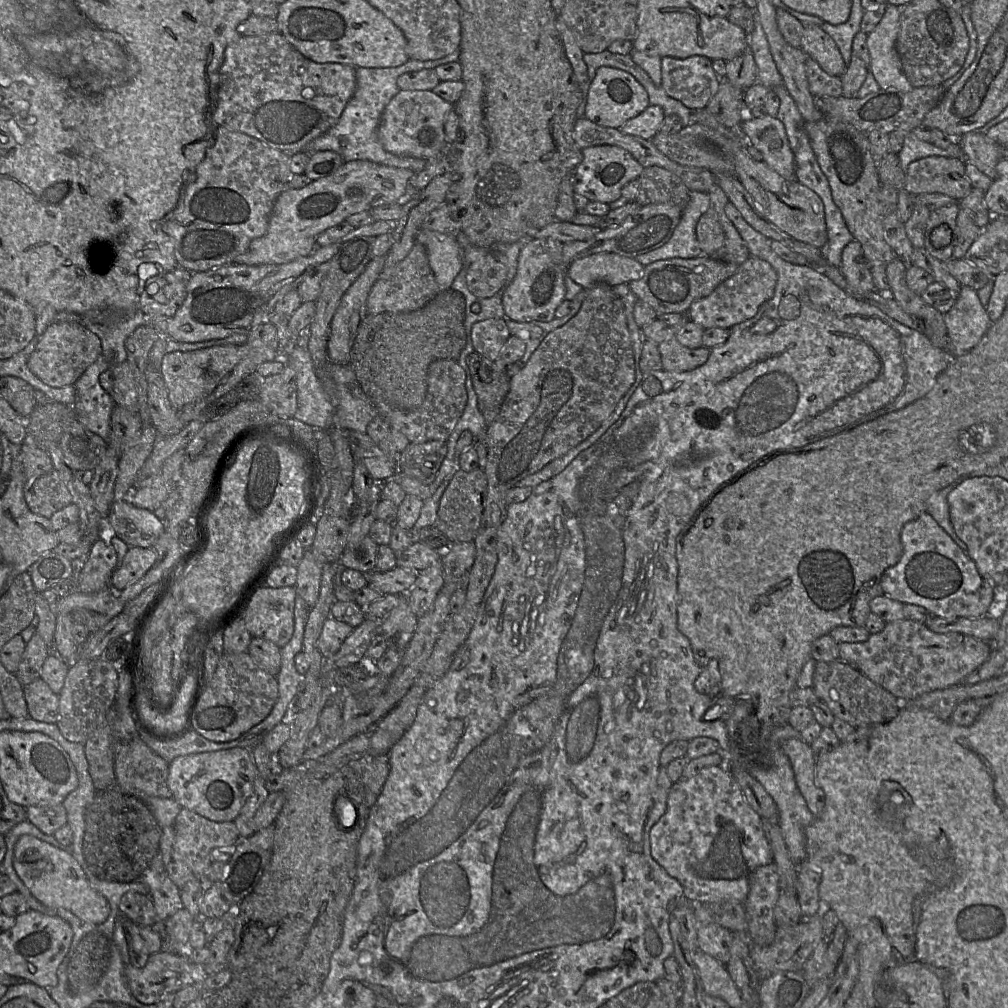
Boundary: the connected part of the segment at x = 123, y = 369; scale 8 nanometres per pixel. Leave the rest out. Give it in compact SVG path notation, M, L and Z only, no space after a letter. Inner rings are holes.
M128 361L113 363L100 374L99 381L117 406L138 413L138 391Z

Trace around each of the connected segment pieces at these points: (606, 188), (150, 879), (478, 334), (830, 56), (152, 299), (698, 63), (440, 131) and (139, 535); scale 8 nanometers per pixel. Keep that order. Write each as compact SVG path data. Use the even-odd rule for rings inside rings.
M592 146L582 149L583 159L574 171L573 191L592 202L607 205L622 198L622 188L638 179L644 167L626 150L618 146Z
M148 868L136 881L141 881L148 887L159 920L166 920L184 907L180 888L171 881L168 875L153 873Z
M486 319L472 325L470 339L475 352L490 361L500 358L500 352L511 336L502 319Z
M818 25L804 26L800 48L828 74L841 77L847 65L834 39Z
M177 267L176 269L158 274L157 293L149 295L146 291L146 280L140 295L138 312L144 315L171 316L176 313L185 300L187 282L192 273Z
M695 55L680 59L665 56L661 59L660 86L691 110L705 108L720 86L712 59Z
M400 90L385 107L378 126L384 149L398 156L429 160L445 151L448 145L444 123L454 105L431 90Z
M123 499L112 501L107 519L116 536L129 547L154 547L164 531L162 522L154 512Z

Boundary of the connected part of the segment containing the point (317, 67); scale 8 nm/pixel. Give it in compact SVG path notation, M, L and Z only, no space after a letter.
M269 33L258 36L241 36L229 44L224 52L224 60L219 69L209 81L209 96L213 100L211 105L212 121L216 126L222 126L225 129L235 132L241 132L251 136L265 145L276 149L286 155L292 155L299 152L308 152L308 145L317 137L326 133L332 128L341 117L347 103L352 98L356 89L356 68L350 65L340 63L317 63L296 50L281 33Z

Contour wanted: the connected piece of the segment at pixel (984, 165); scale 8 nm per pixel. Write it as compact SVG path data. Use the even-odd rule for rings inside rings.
M969 132L962 136L960 147L968 162L992 180L996 178L996 165L1004 158L1003 146L989 139L984 133Z

